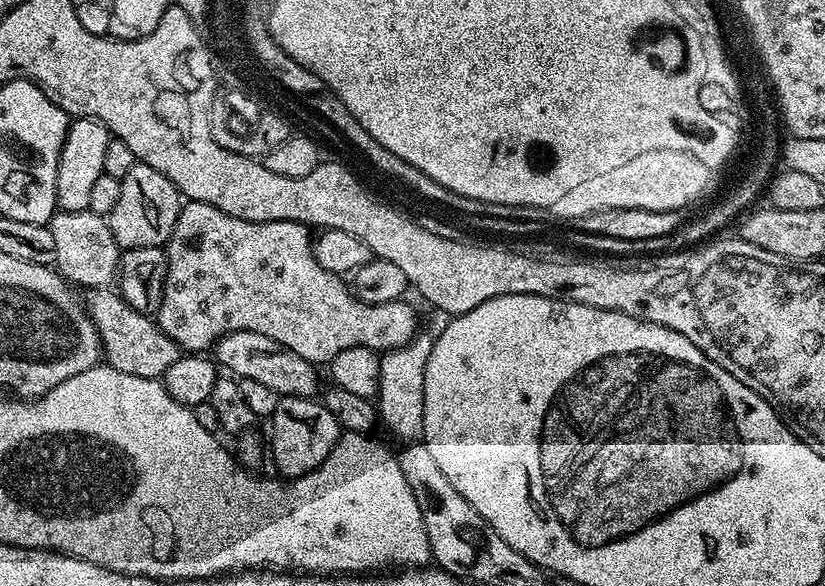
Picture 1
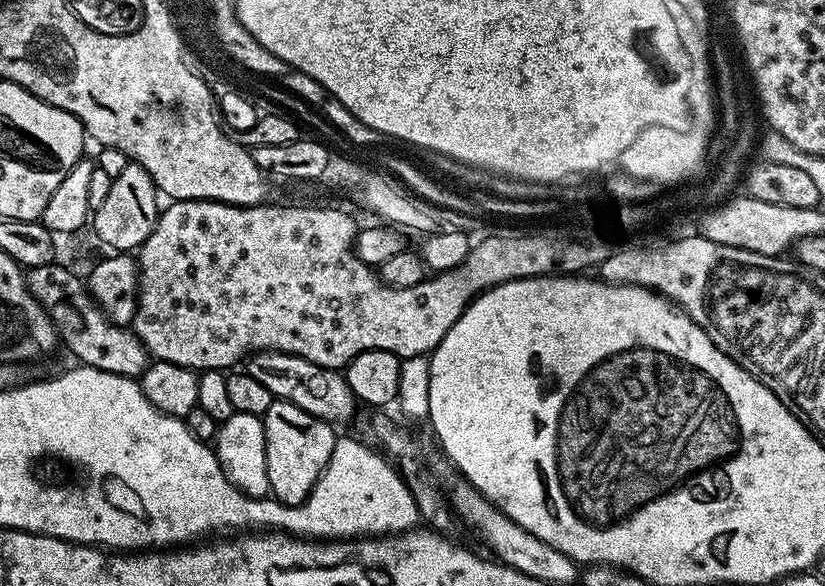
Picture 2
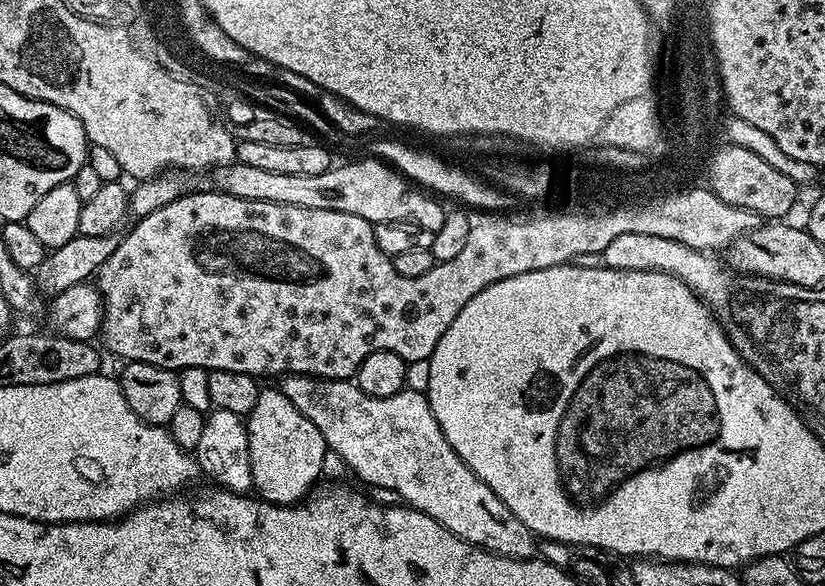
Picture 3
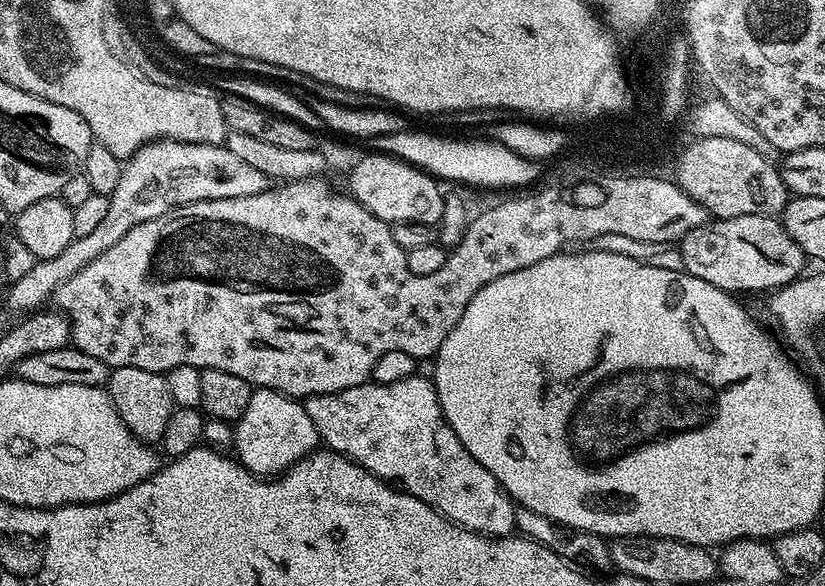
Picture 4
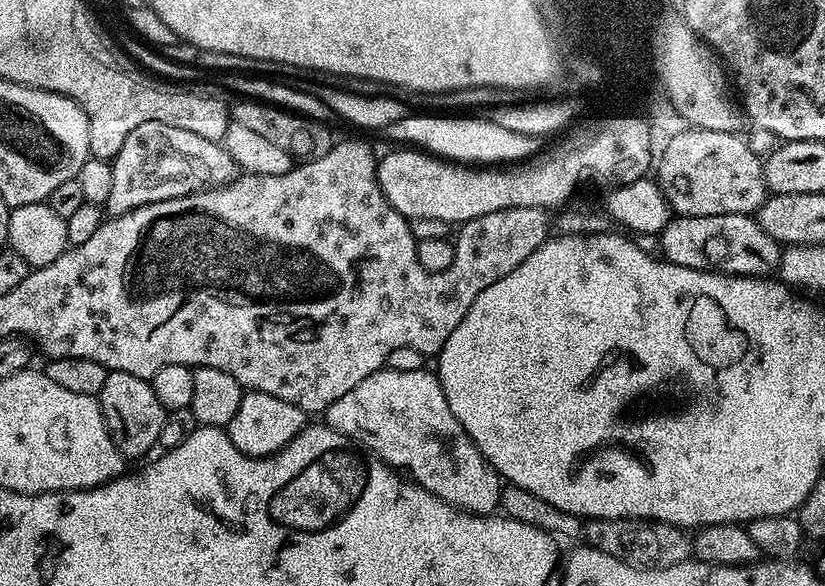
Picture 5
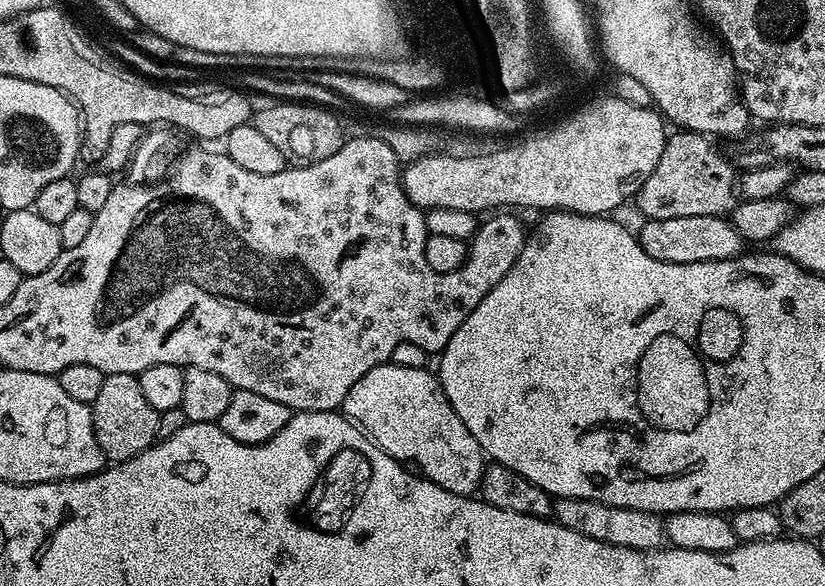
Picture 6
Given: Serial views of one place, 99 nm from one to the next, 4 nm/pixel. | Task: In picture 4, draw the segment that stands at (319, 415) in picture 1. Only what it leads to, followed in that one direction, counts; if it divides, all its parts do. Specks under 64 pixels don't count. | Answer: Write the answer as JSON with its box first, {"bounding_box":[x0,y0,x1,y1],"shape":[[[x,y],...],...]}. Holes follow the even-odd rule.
{"bounding_box":[234,387,320,478],"shape":[[[253,387],[242,418],[234,424],[235,459],[249,468],[253,476],[261,478],[279,477],[299,460],[311,456],[320,443],[318,430],[314,422],[310,422],[303,403],[269,388]]]}

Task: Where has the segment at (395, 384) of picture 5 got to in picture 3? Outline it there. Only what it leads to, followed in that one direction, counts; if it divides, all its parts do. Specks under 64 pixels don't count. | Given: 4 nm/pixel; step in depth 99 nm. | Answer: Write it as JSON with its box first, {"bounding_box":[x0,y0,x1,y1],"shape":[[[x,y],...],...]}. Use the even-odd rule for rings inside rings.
{"bounding_box":[278,375,538,560],"shape":[[[287,375],[279,381],[278,387],[294,407],[305,418],[310,418],[314,426],[318,426],[318,434],[328,443],[328,451],[338,454],[345,467],[354,472],[360,479],[376,488],[385,488],[388,492],[397,492],[407,507],[416,508],[422,514],[434,518],[450,534],[462,538],[466,542],[485,548],[499,556],[513,556],[516,560],[527,560],[538,552],[537,537],[514,515],[514,510],[458,458],[458,454],[446,442],[442,434],[442,426],[438,426],[438,418],[434,418],[434,410],[430,410],[427,395],[422,392],[405,390],[398,394],[390,394],[390,398],[374,398],[363,392],[352,380],[318,380],[315,376]]]}

